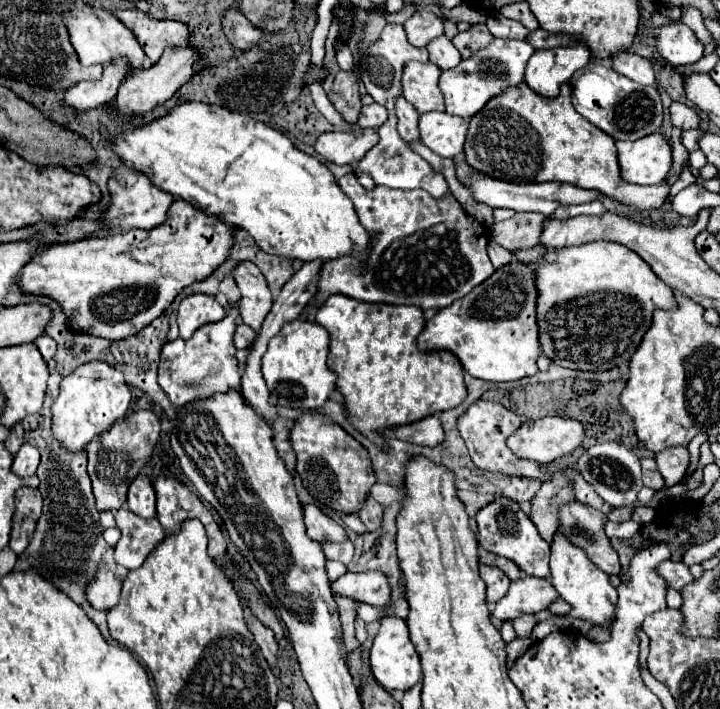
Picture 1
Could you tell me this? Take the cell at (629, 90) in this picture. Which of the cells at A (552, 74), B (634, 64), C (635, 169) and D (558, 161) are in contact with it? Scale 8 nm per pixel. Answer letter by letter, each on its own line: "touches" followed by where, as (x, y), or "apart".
A: touches (577, 70)
B: touches (631, 79)
C: touches (649, 135)
D: touches (584, 116)

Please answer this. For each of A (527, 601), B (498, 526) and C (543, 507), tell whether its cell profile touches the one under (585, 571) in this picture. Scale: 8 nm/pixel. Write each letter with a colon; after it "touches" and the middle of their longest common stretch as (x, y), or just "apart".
A: touches (555, 588)
B: touches (548, 562)
C: touches (553, 535)

